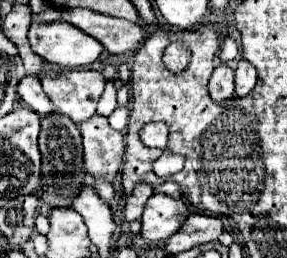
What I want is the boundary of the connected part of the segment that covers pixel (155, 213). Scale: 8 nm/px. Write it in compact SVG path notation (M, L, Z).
M151 195L143 219L141 219L141 235L147 241L167 241L189 217L189 209L181 199L171 199L167 195Z

